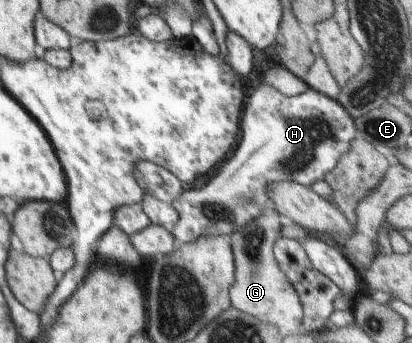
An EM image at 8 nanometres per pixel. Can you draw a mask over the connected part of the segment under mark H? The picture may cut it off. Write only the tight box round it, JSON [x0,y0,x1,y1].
[169,83,357,244]

